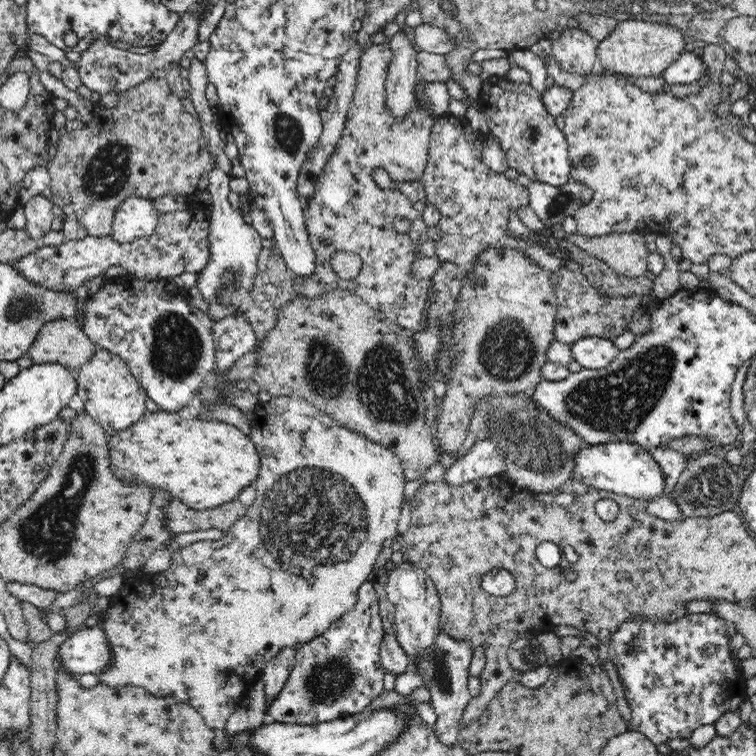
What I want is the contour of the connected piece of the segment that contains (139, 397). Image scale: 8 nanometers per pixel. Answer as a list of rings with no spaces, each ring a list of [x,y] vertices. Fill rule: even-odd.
[[[96,348],[95,353],[80,367],[76,381],[76,393],[84,402],[85,411],[93,420],[100,423],[109,432],[124,430],[138,422],[146,413],[146,399],[149,397],[143,386],[137,381],[132,371],[117,354],[109,350]]]

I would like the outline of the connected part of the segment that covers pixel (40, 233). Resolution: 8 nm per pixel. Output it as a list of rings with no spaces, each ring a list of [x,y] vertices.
[[[48,193],[38,194],[30,198],[22,207],[25,212],[25,227],[28,234],[34,240],[40,241],[52,230],[54,217],[58,211],[51,196]]]

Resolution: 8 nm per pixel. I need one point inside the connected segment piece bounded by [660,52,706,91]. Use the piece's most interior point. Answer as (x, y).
(687, 68)

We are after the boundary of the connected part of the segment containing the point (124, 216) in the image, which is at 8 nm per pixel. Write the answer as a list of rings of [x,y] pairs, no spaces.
[[[128,197],[116,210],[111,236],[120,244],[152,236],[156,232],[160,216],[153,199]]]

